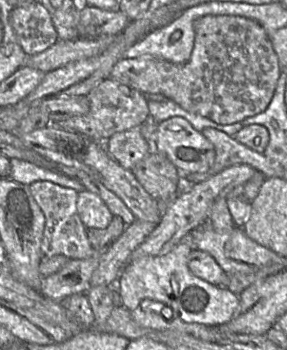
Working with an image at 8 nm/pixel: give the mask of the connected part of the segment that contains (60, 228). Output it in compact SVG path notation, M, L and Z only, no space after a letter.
M37 181L29 185L32 196L45 217L45 227L41 242L43 257L66 256L70 260L86 259L96 252L87 237L87 228L77 211L78 192L48 181Z

